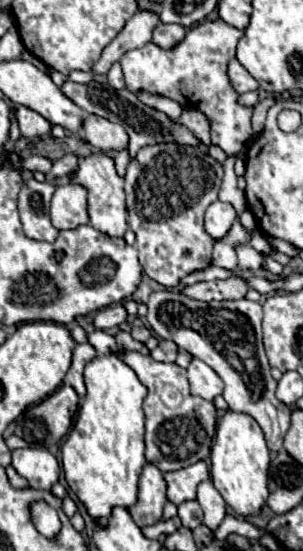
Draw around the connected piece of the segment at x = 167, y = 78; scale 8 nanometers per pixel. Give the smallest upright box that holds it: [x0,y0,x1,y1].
[121,21,253,155]

